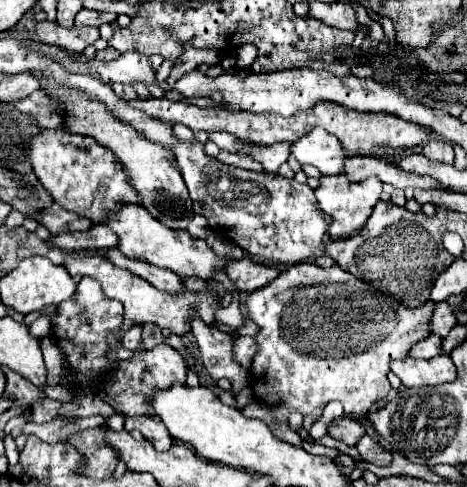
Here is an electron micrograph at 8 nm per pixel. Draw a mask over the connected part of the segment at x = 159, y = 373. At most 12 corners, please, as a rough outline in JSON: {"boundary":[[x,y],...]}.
{"boundary":[[167,343],[127,359],[97,393],[121,415],[151,415],[155,391],[185,385]]}

